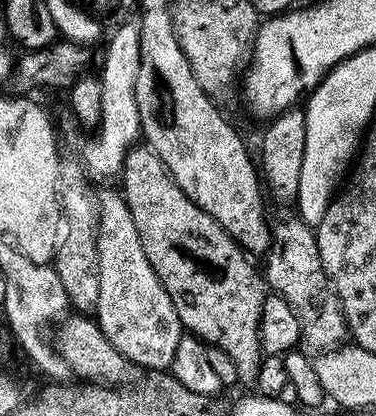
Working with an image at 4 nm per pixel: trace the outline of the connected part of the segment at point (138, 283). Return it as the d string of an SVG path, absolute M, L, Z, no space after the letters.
M112 190L98 198L98 217L96 220L96 247L98 248L98 304L94 311L95 321L100 323L102 332L122 356L126 356L137 368L145 371L167 371L174 360L174 352L178 349L178 340L182 337L182 327L178 312L170 300L170 296L162 288L154 268L150 268L150 260L146 260L146 252L142 252L142 240L138 240L138 228L134 228L134 216L130 216L130 208L123 197Z

